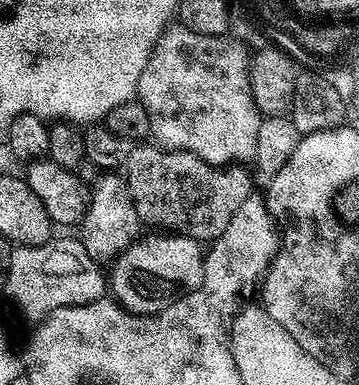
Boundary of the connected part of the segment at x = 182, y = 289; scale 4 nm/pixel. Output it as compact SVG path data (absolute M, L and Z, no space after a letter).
M150 232L113 259L108 286L118 305L134 314L157 314L178 298L198 290L204 280L204 246L194 238L169 232Z

